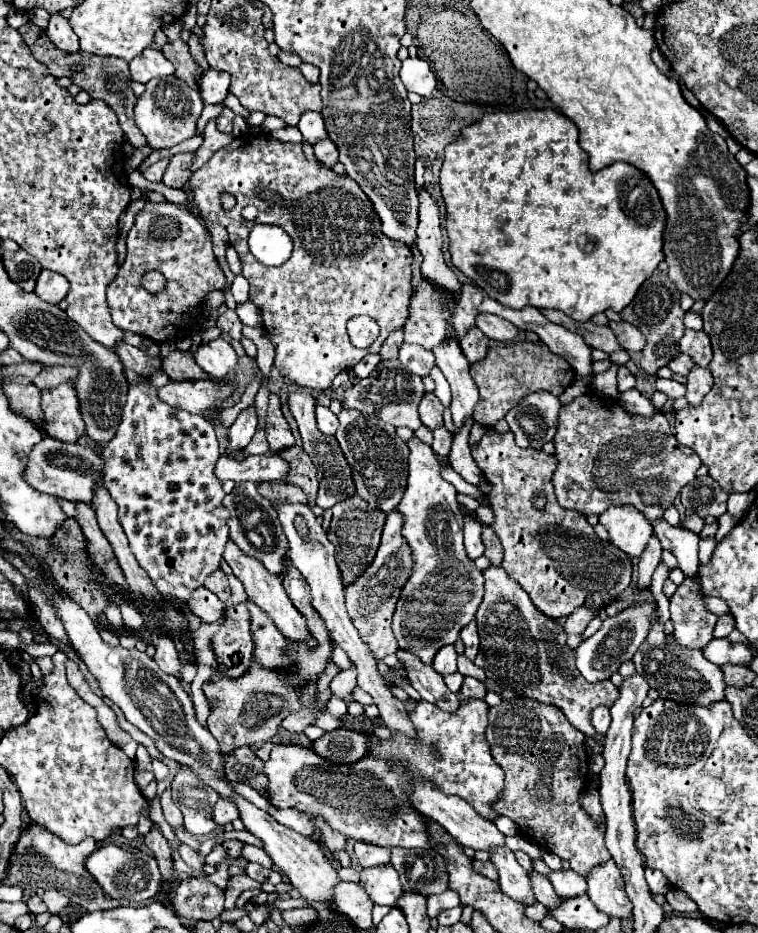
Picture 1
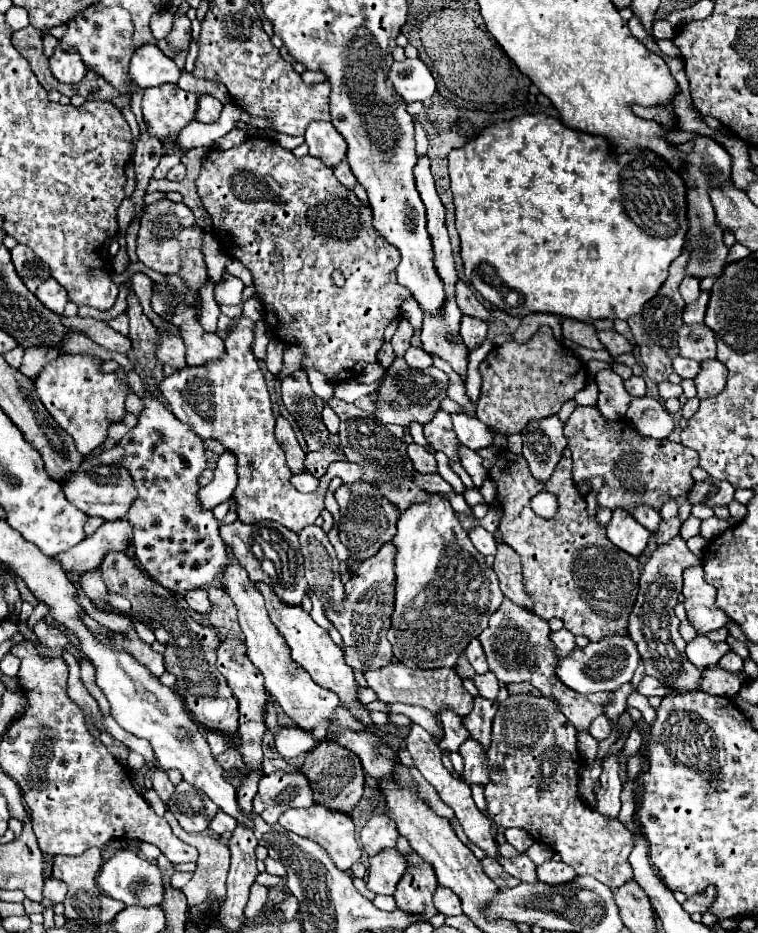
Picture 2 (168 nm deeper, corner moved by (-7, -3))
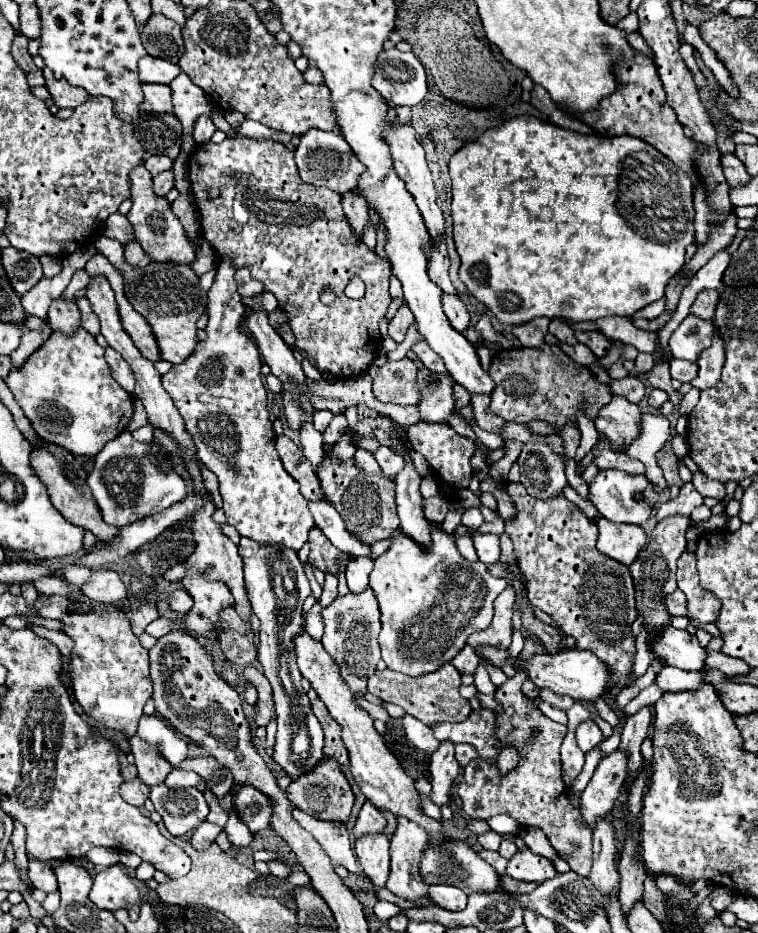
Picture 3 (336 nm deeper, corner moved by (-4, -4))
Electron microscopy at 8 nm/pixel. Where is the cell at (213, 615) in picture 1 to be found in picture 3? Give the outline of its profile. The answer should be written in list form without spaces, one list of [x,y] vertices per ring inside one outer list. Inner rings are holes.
[[[176,589],[176,591],[170,593],[168,605],[170,605],[170,609],[176,611],[176,613],[188,613],[188,611],[192,609],[194,601],[192,601],[192,597],[190,597],[184,589]]]

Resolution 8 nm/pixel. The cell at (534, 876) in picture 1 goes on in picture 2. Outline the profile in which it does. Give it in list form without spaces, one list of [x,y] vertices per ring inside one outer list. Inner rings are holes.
[[[521,854],[521,856],[513,858],[513,860],[501,858],[499,862],[503,862],[503,868],[505,868],[511,876],[519,878],[521,882],[529,882],[529,884],[539,882],[537,876],[535,876],[535,864],[531,862],[531,858],[529,858],[527,854]]]

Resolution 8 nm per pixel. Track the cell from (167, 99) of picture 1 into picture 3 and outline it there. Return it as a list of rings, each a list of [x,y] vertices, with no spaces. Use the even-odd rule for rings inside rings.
[[[142,85],[142,93],[144,93],[144,99],[140,103],[140,107],[144,111],[154,111],[154,113],[160,113],[160,111],[172,111],[172,93],[170,93],[170,87],[168,85]]]

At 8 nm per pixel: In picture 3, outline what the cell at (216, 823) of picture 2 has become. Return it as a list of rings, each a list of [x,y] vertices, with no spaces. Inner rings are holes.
[[[200,823],[200,827],[196,827],[196,831],[192,833],[192,837],[190,837],[190,845],[194,847],[194,849],[204,849],[204,847],[210,847],[212,843],[214,843],[214,839],[218,837],[218,833],[220,833],[222,829],[218,827],[218,825],[212,825],[212,823]]]

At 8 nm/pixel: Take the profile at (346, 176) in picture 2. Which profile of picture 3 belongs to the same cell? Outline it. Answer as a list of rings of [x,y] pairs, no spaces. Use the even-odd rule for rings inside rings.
[[[348,191],[342,197],[342,207],[344,207],[344,215],[346,215],[348,225],[352,227],[356,239],[362,241],[366,223],[368,223],[368,207],[366,207],[364,197],[358,191]]]

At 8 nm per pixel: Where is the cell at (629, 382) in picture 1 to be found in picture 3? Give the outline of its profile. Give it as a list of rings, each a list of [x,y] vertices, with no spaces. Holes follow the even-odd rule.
[[[624,377],[624,379],[612,379],[610,381],[610,391],[614,395],[622,395],[626,397],[630,403],[640,403],[642,397],[646,395],[646,387],[638,377]]]

